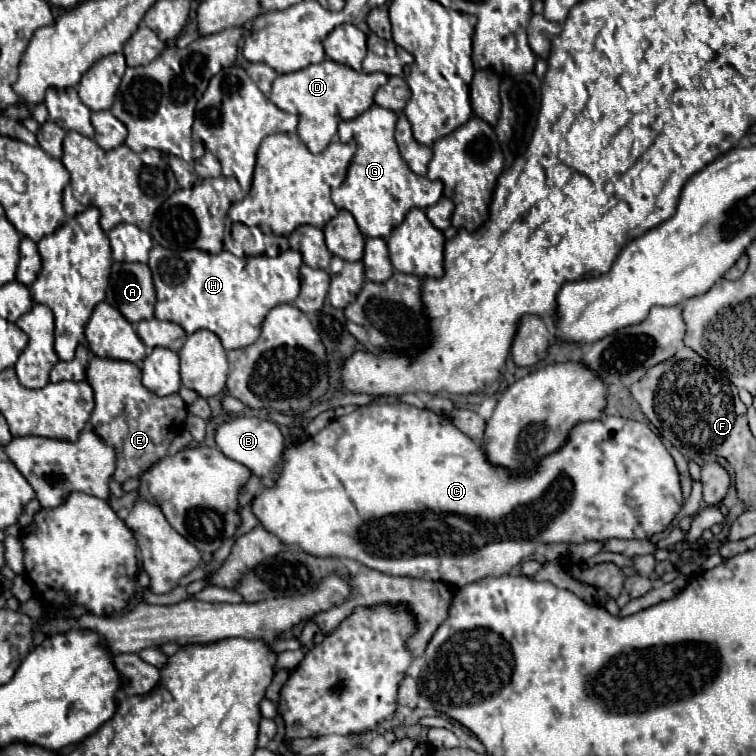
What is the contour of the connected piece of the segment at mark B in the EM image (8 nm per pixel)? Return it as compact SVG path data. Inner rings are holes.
M235 417L235 419L221 423L215 431L215 443L225 457L245 465L257 477L265 477L273 471L273 467L279 463L283 447L285 447L285 439L283 439L279 427L273 421L259 419L259 417Z

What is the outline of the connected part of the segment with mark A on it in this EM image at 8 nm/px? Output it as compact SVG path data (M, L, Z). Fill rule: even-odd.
M115 261L105 301L119 309L121 315L131 323L153 319L155 287L151 269L145 263Z

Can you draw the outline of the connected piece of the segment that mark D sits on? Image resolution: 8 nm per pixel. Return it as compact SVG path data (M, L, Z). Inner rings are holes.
M325 59L317 65L309 65L305 69L279 75L273 81L269 99L281 111L299 115L297 133L301 141L307 145L311 153L321 153L329 143L333 143L339 121L353 119L367 111L373 105L375 91L385 83L385 73L359 73L355 69L347 69L347 65L339 65L331 59Z

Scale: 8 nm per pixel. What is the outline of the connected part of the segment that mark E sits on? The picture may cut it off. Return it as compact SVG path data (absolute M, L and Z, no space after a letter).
M93 357L87 365L87 383L95 393L95 409L89 423L93 431L115 449L117 455L113 481L123 483L125 479L139 477L155 461L167 455L169 445L177 435L177 425L181 431L181 425L187 419L187 405L177 393L169 397L157 397L143 387L141 369L135 363L99 357Z

